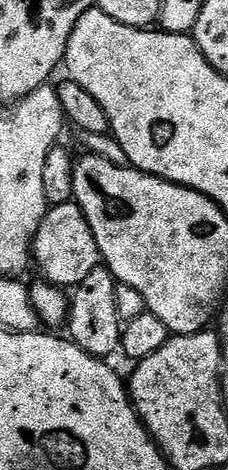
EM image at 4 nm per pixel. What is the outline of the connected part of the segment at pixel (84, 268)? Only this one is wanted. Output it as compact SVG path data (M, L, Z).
M67 201L49 208L32 241L32 260L35 268L40 268L43 280L61 287L78 286L90 271L101 268L98 239L94 239L94 231L90 231L90 223L86 223L79 205Z

